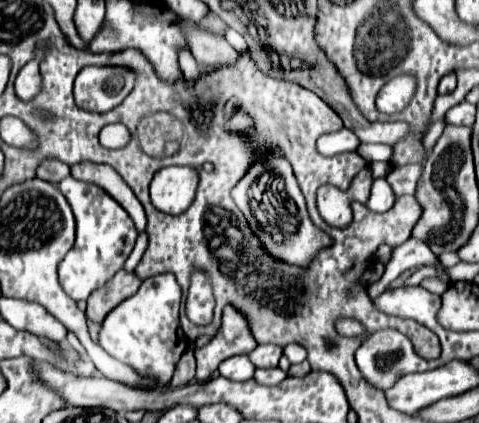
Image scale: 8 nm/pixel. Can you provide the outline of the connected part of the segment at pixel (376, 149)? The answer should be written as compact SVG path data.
M360 144L358 150L360 156L370 164L370 162L376 162L376 160L390 160L394 156L394 150L390 146L382 146L382 144Z

